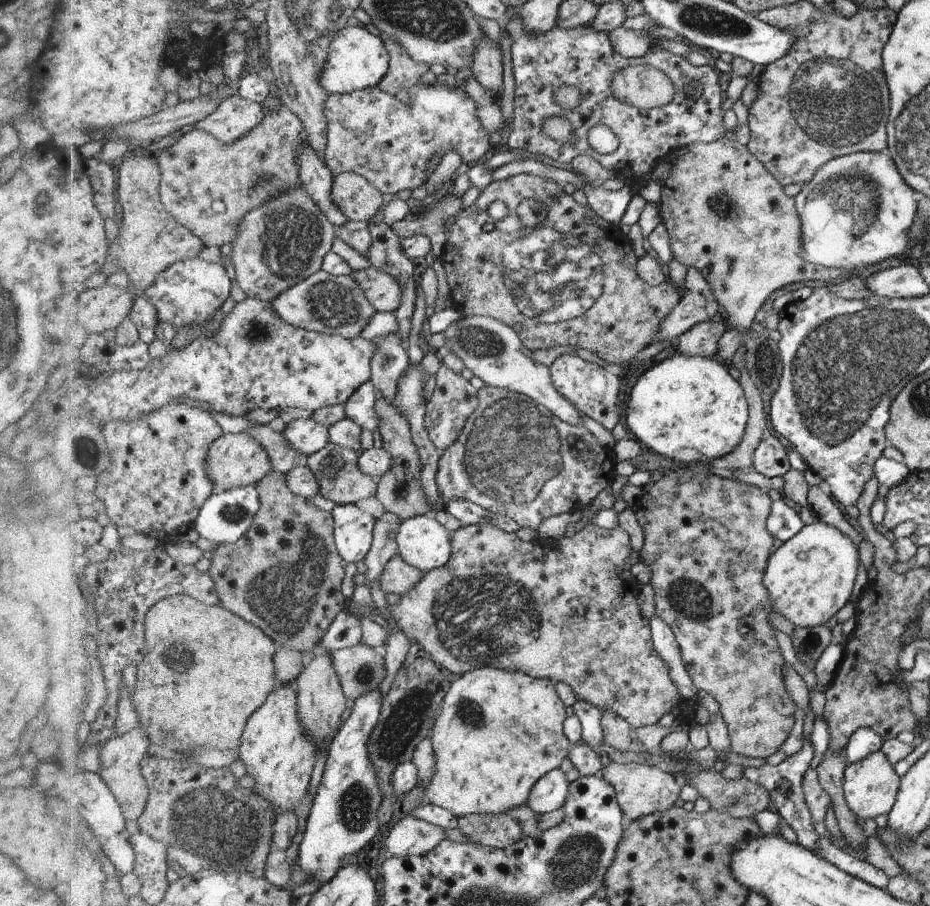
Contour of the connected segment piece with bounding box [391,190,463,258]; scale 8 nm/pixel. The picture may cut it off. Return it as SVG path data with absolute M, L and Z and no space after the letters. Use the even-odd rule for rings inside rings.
M450 190L445 197L427 211L422 211L416 216L391 225L391 233L398 235L400 239L411 235L429 237L433 245L432 255L434 258L440 258L447 241L447 233L444 232L444 228L450 226L457 214L462 211L461 198L456 197Z

